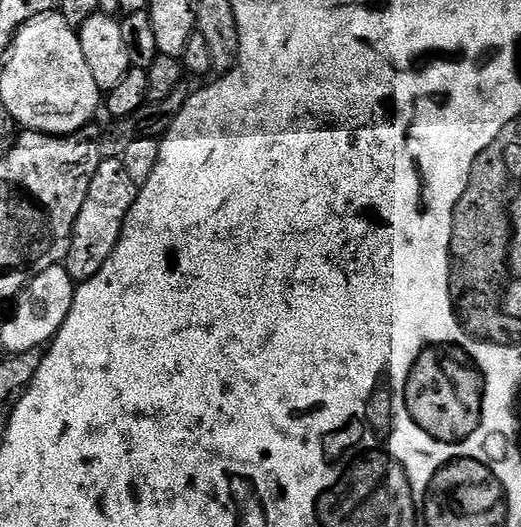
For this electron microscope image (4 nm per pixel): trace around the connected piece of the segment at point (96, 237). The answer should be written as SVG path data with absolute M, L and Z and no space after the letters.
M100 158L97 173L93 173L89 193L85 196L85 205L81 205L81 213L77 213L71 244L67 250L65 271L72 280L91 279L100 269L111 263L111 254L119 244L127 215L133 209L137 196L139 187L129 178L129 172L125 169L122 158Z

